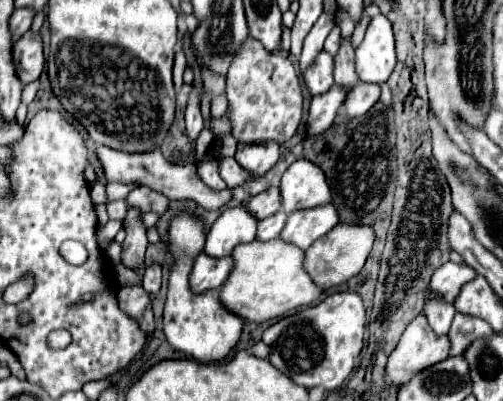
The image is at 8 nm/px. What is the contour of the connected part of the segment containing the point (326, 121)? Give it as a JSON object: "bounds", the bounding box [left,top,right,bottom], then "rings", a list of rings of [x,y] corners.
{"bounds":[308,83,346,135],"rings":[[[334,83],[334,87],[330,87],[330,91],[326,91],[326,95],[316,95],[310,103],[308,133],[318,135],[318,133],[326,131],[332,125],[344,99],[346,99],[346,89],[336,87],[336,83]]]}

